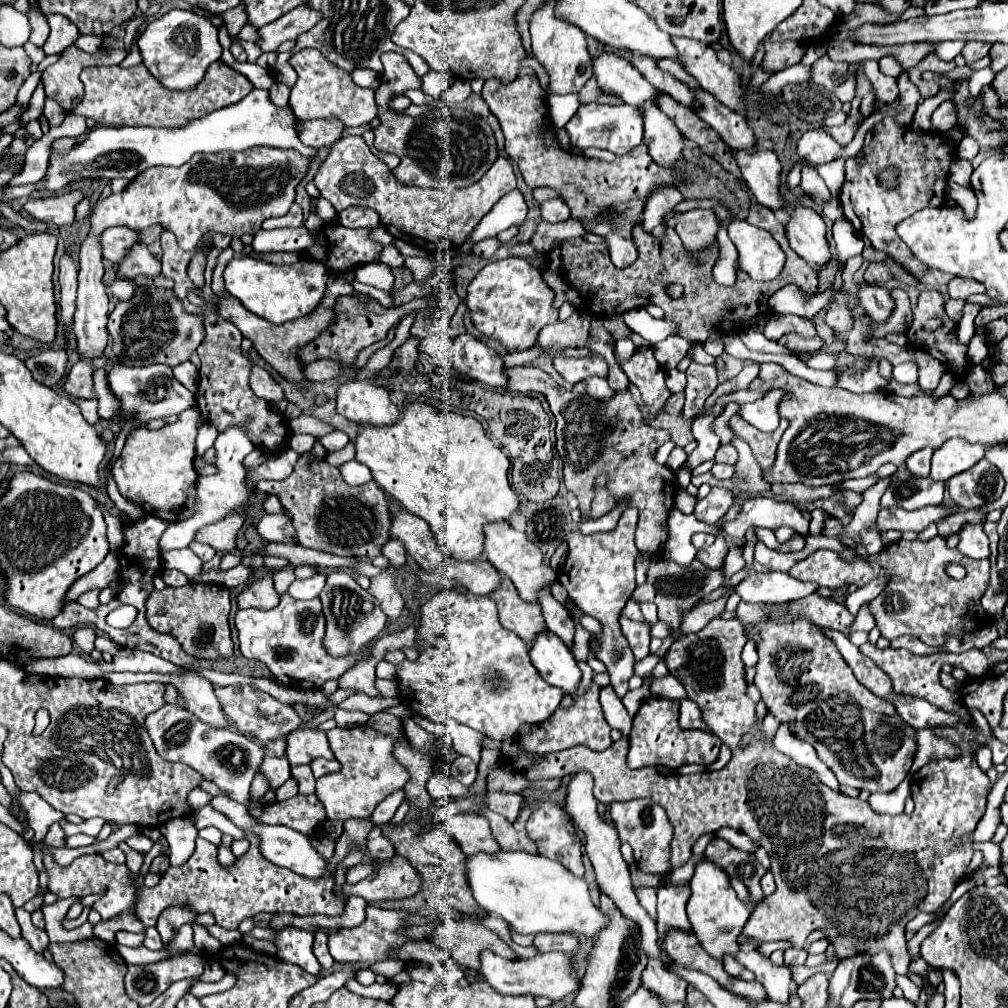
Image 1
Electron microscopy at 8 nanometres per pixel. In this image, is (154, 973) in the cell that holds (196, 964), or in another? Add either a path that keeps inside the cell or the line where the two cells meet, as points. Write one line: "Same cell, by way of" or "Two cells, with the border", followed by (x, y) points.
Same cell, by way of (175, 964)

